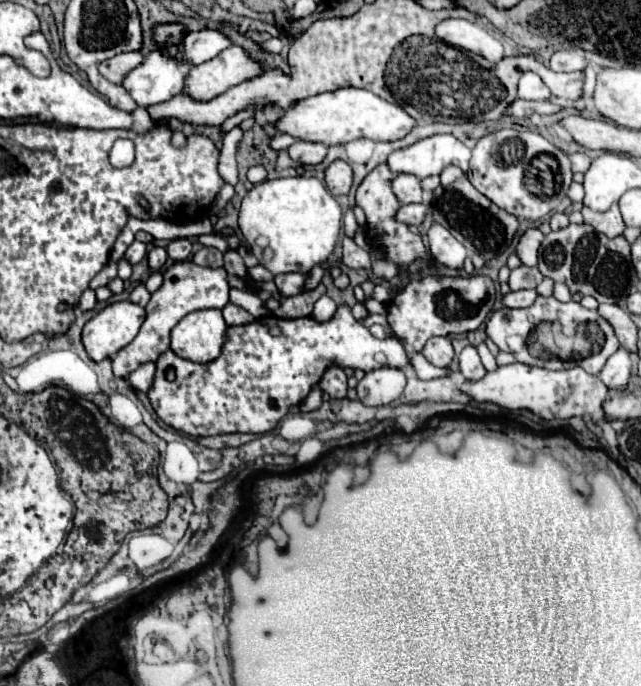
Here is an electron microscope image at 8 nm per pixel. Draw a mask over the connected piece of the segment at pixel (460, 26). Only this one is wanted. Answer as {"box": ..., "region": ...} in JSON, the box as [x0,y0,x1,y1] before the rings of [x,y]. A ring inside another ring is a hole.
{"box":[435,18,503,62],"region":[[[447,18],[435,26],[435,36],[451,46],[475,52],[487,58],[489,62],[499,62],[503,58],[501,42],[487,28],[469,20]]]}

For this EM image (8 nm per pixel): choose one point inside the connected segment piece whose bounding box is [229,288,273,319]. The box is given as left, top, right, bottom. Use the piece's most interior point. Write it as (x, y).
(254, 304)

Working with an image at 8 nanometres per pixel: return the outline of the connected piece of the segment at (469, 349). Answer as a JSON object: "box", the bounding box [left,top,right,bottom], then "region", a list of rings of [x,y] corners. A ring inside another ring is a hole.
{"box":[459,346,487,382],"region":[[[465,346],[463,352],[459,354],[459,368],[461,368],[461,374],[469,380],[469,382],[475,382],[475,380],[481,380],[487,370],[483,368],[481,360],[479,360],[479,354],[473,346]]]}

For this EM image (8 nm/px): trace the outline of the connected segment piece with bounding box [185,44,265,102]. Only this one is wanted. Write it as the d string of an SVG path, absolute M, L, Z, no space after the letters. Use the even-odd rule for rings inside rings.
M233 44L227 50L223 50L219 56L193 66L187 80L185 80L185 92L195 100L211 100L225 90L261 76L265 72L265 64L241 46Z

